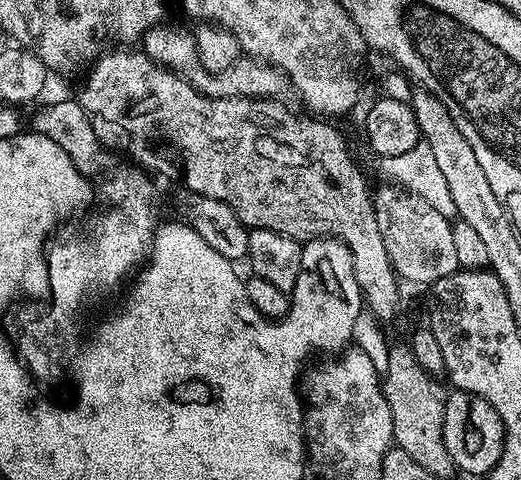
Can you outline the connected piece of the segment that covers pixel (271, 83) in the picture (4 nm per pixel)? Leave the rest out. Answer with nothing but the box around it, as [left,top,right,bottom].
[144,23,293,100]

